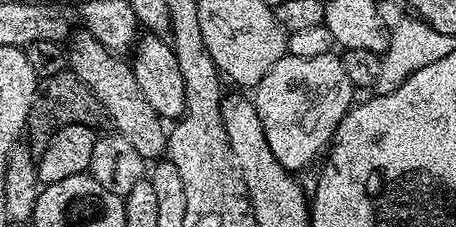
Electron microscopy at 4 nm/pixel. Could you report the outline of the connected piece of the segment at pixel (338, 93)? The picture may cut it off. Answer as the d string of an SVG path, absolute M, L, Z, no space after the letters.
M338 55L317 58L282 56L253 89L255 109L261 118L269 150L273 150L273 158L277 158L288 172L298 173L298 168L305 167L334 141L337 126L353 106L355 95L357 89Z

